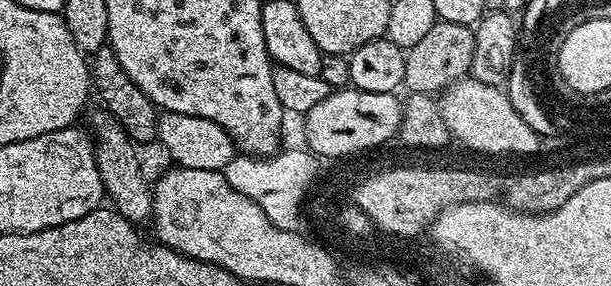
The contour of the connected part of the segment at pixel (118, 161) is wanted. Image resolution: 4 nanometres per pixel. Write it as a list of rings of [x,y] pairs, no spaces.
[[[101,113],[94,118],[94,126],[98,129],[94,159],[98,165],[105,197],[109,201],[110,198],[114,201],[113,209],[122,218],[128,219],[135,226],[140,226],[144,221],[147,223],[153,215],[154,195],[151,183],[149,181],[146,183],[146,178],[142,175],[142,166],[138,163],[138,154],[134,151],[135,143],[130,135],[123,130],[122,125],[118,123],[113,114]]]

